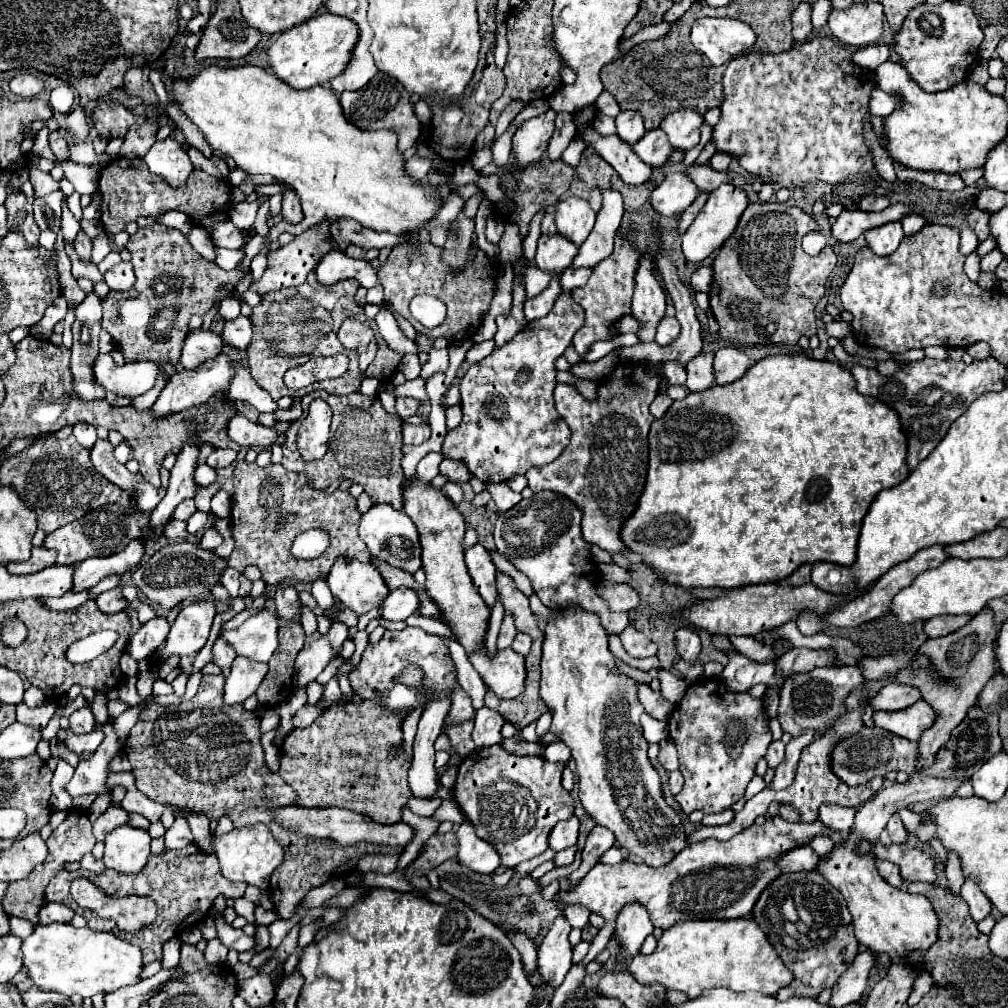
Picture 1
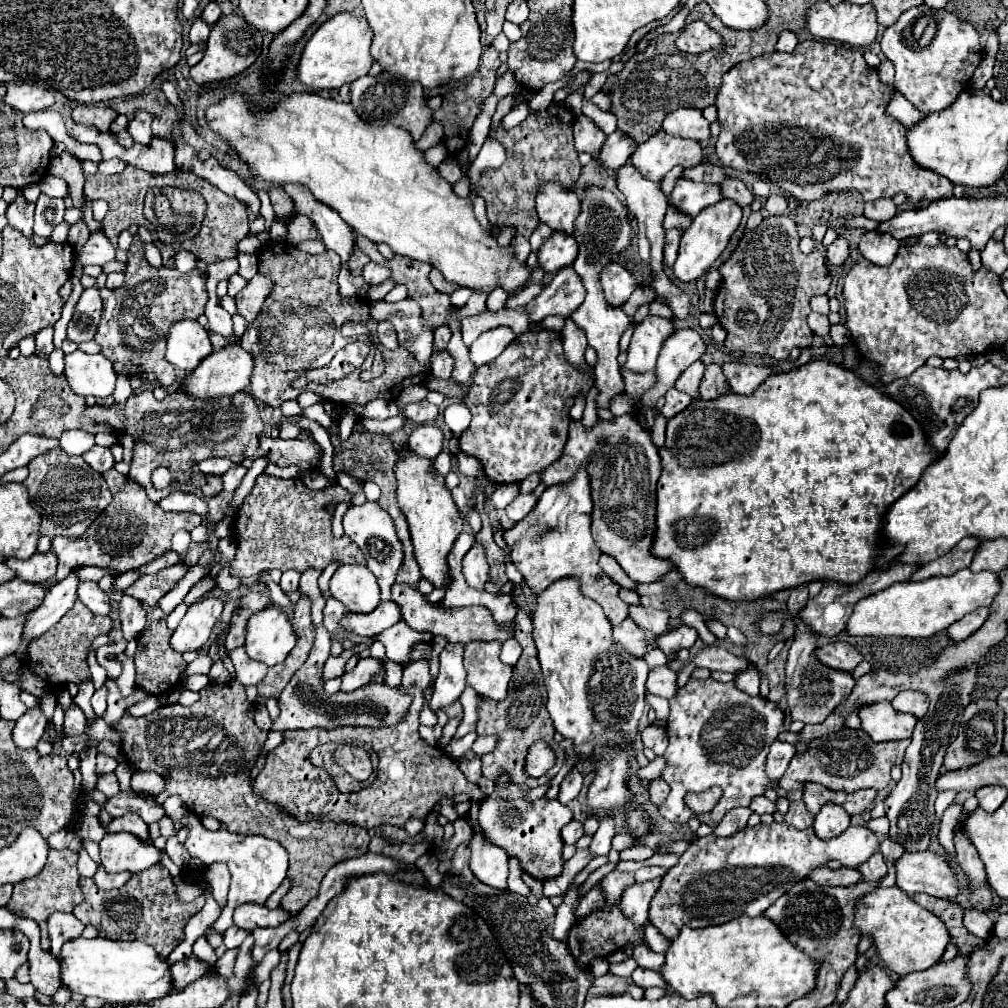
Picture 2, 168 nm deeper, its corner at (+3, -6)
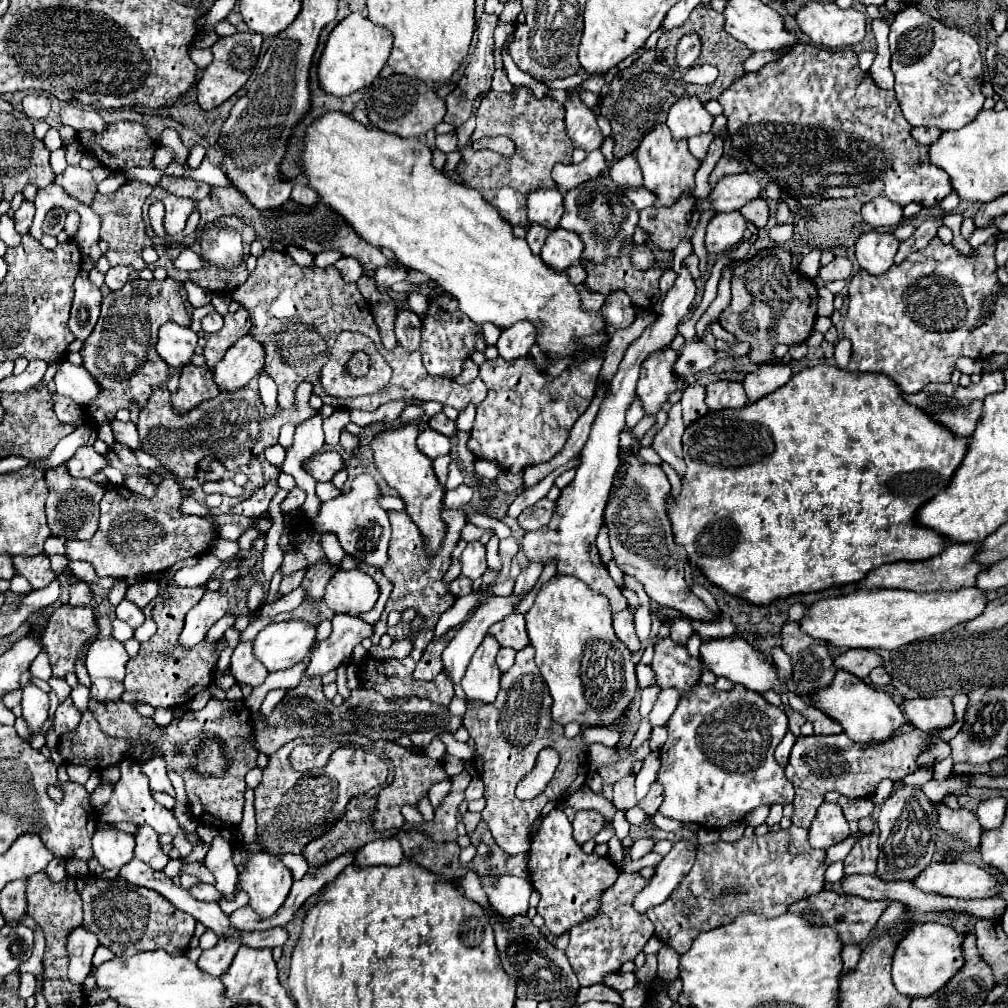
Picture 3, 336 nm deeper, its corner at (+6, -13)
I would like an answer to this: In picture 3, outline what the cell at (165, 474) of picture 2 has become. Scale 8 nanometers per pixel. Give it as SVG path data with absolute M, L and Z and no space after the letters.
M127 474L121 486L125 486L125 488L131 490L131 492L137 492L137 494L141 494L141 496L145 496L145 498L149 498L149 496L155 494L155 486L153 486L147 478L137 476L137 474Z

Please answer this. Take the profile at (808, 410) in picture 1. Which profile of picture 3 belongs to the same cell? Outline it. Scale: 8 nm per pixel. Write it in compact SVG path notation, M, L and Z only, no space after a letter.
M813 366L813 368L805 368L801 372L797 372L785 386L781 386L779 390L763 396L761 400L741 408L741 410L719 410L719 412L709 412L707 416L699 418L697 422L693 422L687 430L685 430L685 436L683 436L683 446L685 446L685 452L689 452L687 456L687 474L683 478L683 490L681 490L681 496L675 500L675 498L669 498L669 518L671 518L671 524L673 524L673 532L675 532L675 540L679 544L685 546L687 554L689 554L689 560L703 570L703 574L717 586L721 586L723 590L727 590L729 594L735 594L735 596L741 596L753 604L771 604L773 600L777 598L787 598L787 596L793 596L793 594L811 594L811 592L821 592L821 590L827 590L827 588L833 588L833 586L847 586L847 584L855 584L859 580L863 580L863 576L867 576L867 572L883 566L883 564L891 564L891 562L921 562L921 560L927 560L931 556L937 556L939 552L943 552L943 548L949 544L949 540L943 540L943 536L939 536L939 532L931 530L931 528L923 528L917 524L915 516L917 516L917 510L927 502L931 500L935 494L941 492L941 488L947 488L947 482L951 482L951 476L955 474L955 470L959 468L959 464L963 462L963 456L967 452L967 446L969 446L969 440L959 440L959 436L951 436L951 432L947 432L947 428L943 428L943 424L935 424L935 420L931 420L929 416L923 416L923 412L919 412L913 404L907 404L903 392L899 390L899 386L895 384L895 380L891 380L889 376L885 374L877 374L877 372L847 372L847 370L841 370L841 368L835 368L835 366Z

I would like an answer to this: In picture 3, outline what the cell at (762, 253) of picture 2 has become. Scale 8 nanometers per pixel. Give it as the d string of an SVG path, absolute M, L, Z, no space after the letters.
M771 248L751 260L739 262L733 270L731 292L733 292L731 304L719 314L719 322L739 342L749 342L753 346L753 350L749 352L749 358L753 362L769 362L771 350L777 344L793 346L793 344L803 344L809 338L809 334L813 330L815 314L817 314L817 288L811 280L807 280L799 272L791 270L791 254L789 252L785 252L781 248Z

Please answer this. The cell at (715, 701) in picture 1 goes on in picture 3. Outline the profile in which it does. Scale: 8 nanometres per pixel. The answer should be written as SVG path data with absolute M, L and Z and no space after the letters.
M697 684L691 692L687 692L679 704L677 704L677 710L673 712L671 720L667 722L667 730L669 730L669 738L665 742L665 746L661 748L661 770L659 770L659 776L657 776L657 782L663 784L665 788L665 800L659 808L659 812L667 818L673 818L673 820L679 820L679 822L695 822L695 824L701 824L703 828L725 828L727 824L735 824L735 822L741 822L745 818L747 812L751 812L753 808L761 806L761 804L791 804L793 802L793 796L795 796L795 788L793 784L785 778L783 774L783 768L777 764L773 752L777 748L777 744L783 740L785 732L787 732L787 716L781 708L777 706L771 706L761 694L753 692L753 690L747 690L743 688L741 684L735 684L735 688L731 692L721 692L717 690L715 686L705 686L705 684Z

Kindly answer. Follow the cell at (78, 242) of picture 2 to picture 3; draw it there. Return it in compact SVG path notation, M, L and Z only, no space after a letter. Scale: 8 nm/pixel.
M67 166L67 170L63 174L59 174L55 182L59 186L63 186L67 194L75 196L83 204L91 204L91 200L97 194L97 184L95 184L91 172L83 170L81 166Z

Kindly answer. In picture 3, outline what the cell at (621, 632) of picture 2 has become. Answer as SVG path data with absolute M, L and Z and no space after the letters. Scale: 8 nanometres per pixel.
M625 608L623 612L615 612L615 614L613 614L613 628L615 628L617 638L623 640L631 652L637 652L637 650L639 650L641 642L639 642L637 634L635 634L633 610Z

